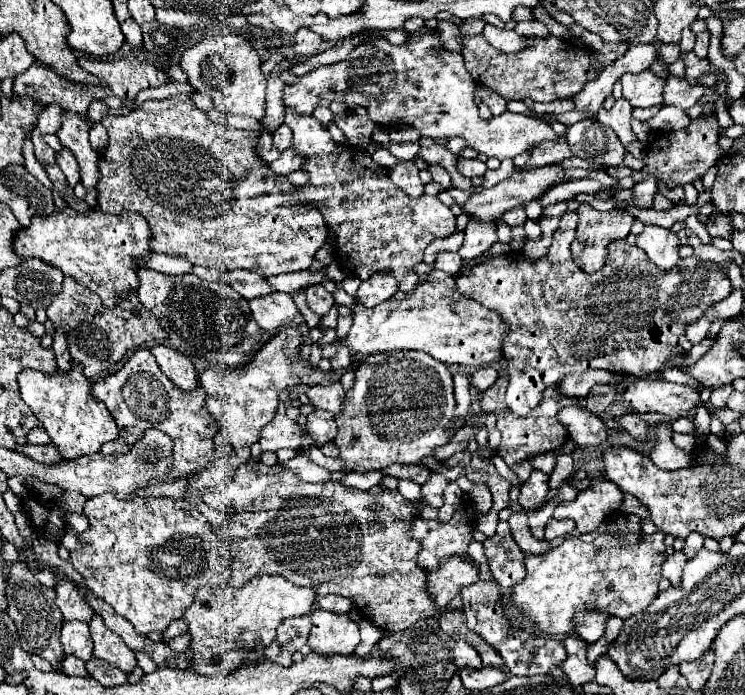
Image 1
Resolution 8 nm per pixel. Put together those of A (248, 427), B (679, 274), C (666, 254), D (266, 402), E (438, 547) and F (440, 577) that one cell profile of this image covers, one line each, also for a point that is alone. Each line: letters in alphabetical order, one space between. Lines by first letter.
A D
B
C
E
F

